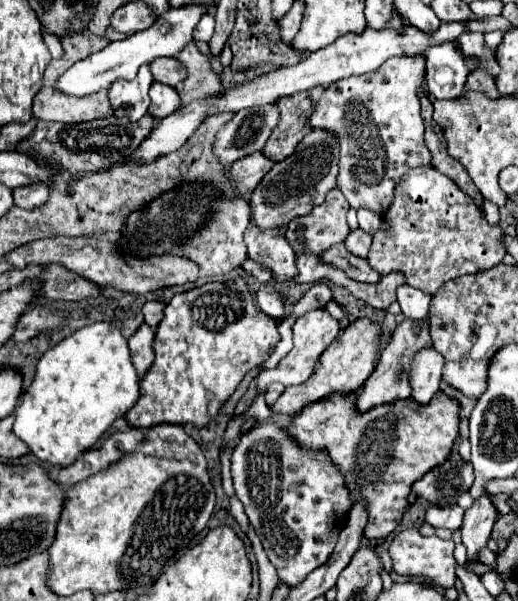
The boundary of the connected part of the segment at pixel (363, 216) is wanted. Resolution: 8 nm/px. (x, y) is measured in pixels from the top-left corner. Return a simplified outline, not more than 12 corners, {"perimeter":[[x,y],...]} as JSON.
{"perimeter":[[357,211],[359,227],[369,235],[381,227],[381,217],[367,211]]}

